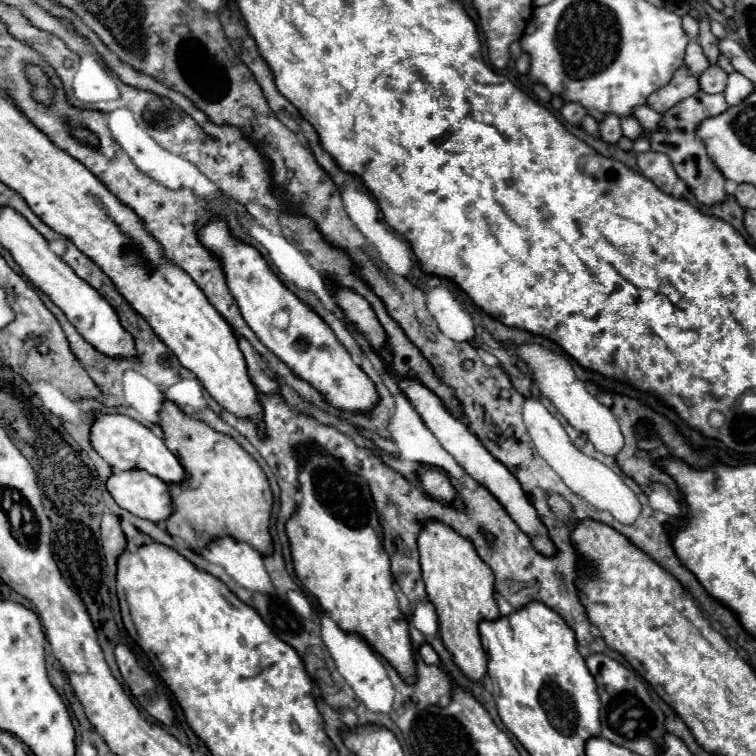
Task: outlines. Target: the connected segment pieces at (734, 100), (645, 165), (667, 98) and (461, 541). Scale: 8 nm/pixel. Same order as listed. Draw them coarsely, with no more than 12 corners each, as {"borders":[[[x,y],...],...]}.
{"borders":[[[734,71],[724,97],[728,105],[742,103],[754,91],[754,83]],[[638,153],[638,167],[664,193],[678,181],[668,155]],[[686,65],[648,97],[660,113],[700,91]],[[436,521],[420,531],[426,593],[454,665],[482,683],[478,623],[494,621],[492,569]]]}

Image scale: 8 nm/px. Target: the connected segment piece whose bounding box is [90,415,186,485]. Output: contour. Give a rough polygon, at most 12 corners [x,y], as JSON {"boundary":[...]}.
{"boundary":[[96,415],[92,447],[114,471],[144,469],[168,485],[176,455],[126,415]]}

